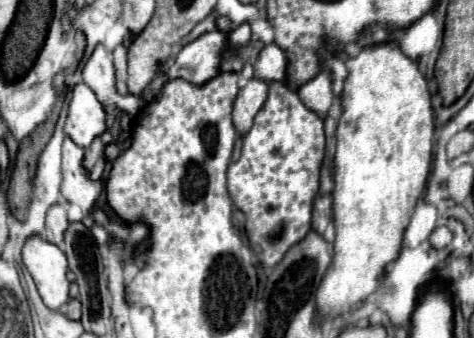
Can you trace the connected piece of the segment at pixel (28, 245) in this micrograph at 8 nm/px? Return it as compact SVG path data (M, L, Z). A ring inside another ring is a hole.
M35 234L23 244L23 264L31 272L35 286L43 302L51 310L59 310L69 302L69 280L67 280L67 258L63 250Z

